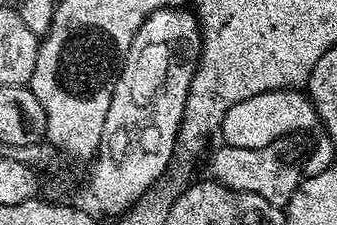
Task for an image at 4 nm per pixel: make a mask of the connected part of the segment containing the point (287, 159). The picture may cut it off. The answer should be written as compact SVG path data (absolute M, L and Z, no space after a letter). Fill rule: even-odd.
M285 137L268 144L267 147L237 148L220 145L220 150L211 158L210 177L230 190L240 190L261 196L269 200L269 204L280 208L286 207L301 179L303 171L303 150L295 143L294 137Z

